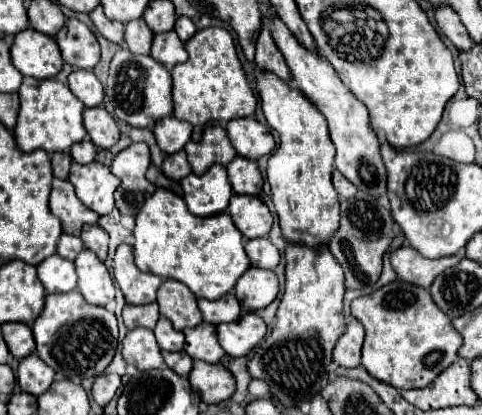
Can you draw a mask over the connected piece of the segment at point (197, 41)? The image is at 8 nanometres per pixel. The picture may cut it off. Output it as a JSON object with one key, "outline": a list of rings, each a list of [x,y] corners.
{"outline":[[[204,28],[196,32],[186,44],[188,62],[176,64],[172,70],[174,80],[174,116],[186,120],[194,126],[192,140],[200,140],[204,124],[210,120],[234,120],[252,116],[256,110],[254,92],[244,76],[240,60],[236,56],[236,48],[232,36],[224,28]]]}

